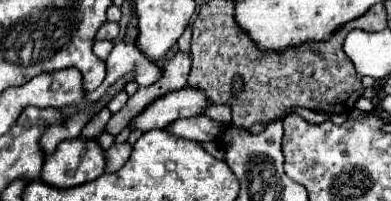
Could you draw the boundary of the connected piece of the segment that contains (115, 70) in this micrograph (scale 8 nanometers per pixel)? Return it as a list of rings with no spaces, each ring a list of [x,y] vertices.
[[[118,43],[106,59],[106,65],[108,73],[104,83],[96,91],[85,92],[85,100],[98,101],[112,85],[116,85],[118,79],[126,75],[130,75],[142,87],[156,83],[162,75],[162,69],[156,67],[156,63],[148,61],[148,57],[144,57],[144,53],[140,53],[134,43]]]

